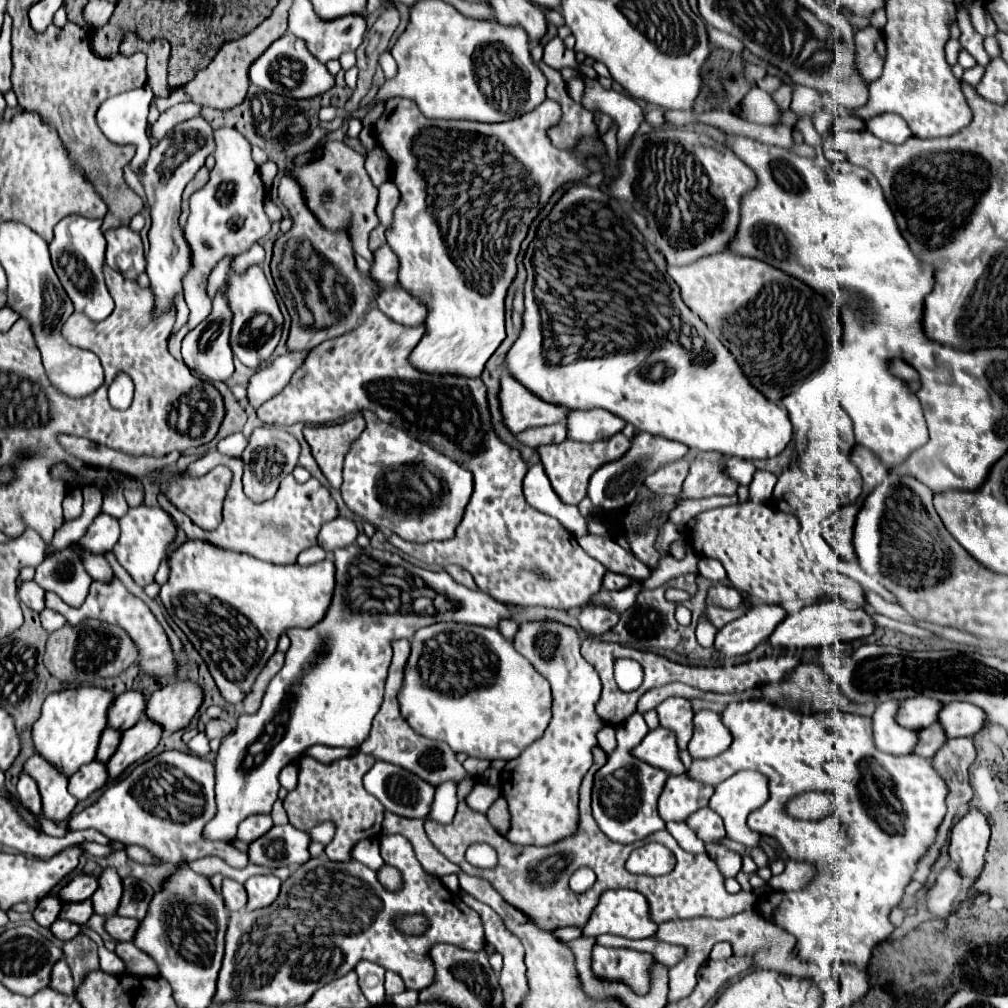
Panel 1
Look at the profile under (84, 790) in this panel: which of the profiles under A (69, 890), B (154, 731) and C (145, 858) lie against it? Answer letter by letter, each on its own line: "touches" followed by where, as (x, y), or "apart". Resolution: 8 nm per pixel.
A: apart
B: touches (107, 771)
C: apart

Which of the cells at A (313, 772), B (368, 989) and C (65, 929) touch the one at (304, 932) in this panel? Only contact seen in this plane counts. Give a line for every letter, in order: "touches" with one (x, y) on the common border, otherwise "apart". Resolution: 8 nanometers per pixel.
A: touches (335, 860)
B: touches (372, 962)
C: apart

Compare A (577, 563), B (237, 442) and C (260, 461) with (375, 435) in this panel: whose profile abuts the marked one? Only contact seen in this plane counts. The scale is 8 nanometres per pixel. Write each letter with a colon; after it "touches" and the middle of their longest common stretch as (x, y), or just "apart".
A: touches (438, 452)
B: apart
C: apart

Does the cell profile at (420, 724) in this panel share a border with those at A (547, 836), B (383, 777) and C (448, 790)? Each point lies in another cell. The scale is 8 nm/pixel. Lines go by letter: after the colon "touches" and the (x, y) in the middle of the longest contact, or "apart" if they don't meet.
A: touches (550, 694)
B: apart
C: apart

